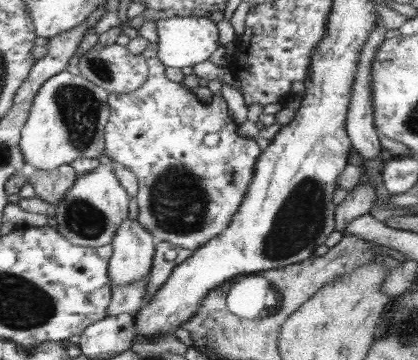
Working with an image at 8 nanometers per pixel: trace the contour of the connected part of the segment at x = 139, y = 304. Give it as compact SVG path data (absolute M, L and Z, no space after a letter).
M148 276L136 280L125 286L113 286L112 297L107 306L108 316L117 316L123 313L131 314L137 312L144 306L144 294L148 283Z

